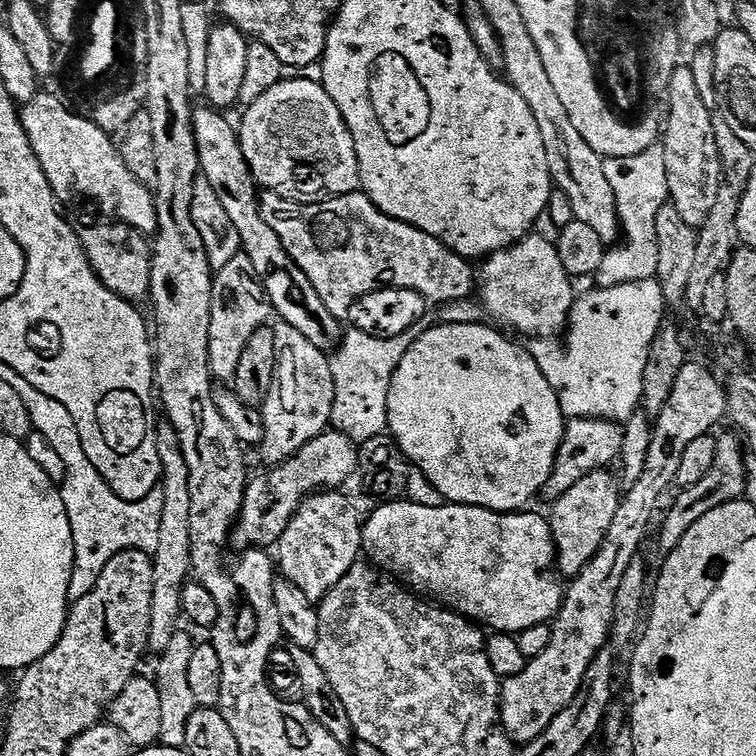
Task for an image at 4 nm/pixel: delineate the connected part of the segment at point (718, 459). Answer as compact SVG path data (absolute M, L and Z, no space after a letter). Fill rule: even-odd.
M734 442L717 443L714 464L702 481L695 483L690 488L683 489L680 496L675 500L669 510L660 530L658 542L663 553L672 552L676 549L681 538L684 537L694 526L694 523L705 517L712 509L720 505L728 504L733 500L741 499L746 491L746 464L745 455L742 454L739 446Z

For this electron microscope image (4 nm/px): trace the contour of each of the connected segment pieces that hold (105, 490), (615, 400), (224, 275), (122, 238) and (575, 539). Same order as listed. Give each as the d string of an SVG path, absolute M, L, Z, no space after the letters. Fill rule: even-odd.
M33 391L28 397L28 413L37 433L46 436L53 448L62 450L70 456L73 464L66 468L66 478L60 486L63 494L63 505L66 506L67 516L70 518L71 534L75 542L84 542L92 538L98 544L106 542L112 544L112 550L138 550L154 554L158 548L159 531L162 524L162 511L165 496L161 489L156 489L140 500L126 500L107 487L105 480L95 470L93 463L84 458L81 438L74 426L70 412L56 399L52 399L38 391ZM91 497L95 504L92 505Z
M659 279L623 283L613 288L596 288L577 299L565 348L556 338L531 341L532 357L558 394L565 417L625 422L635 414L636 407L641 407L644 375L656 335L666 319L666 303Z
M241 252L226 265L226 268L217 271L213 277L212 302L211 302L211 328L210 328L210 346L208 353L211 358L211 370L213 377L222 384L233 383L236 379L240 358L252 338L254 332L264 326L271 317L272 307L268 300L268 292L261 282L260 275L254 267L248 255Z
M119 222L111 223L92 224L84 229L81 227L78 232L80 241L101 282L123 300L140 302L152 290L153 245L149 237L137 228Z
M601 470L588 474L551 505L552 538L558 553L558 568L565 577L568 575L568 578L575 578L579 575L598 554L607 531L610 530L622 497L622 488L620 490L616 485L616 480L610 472Z

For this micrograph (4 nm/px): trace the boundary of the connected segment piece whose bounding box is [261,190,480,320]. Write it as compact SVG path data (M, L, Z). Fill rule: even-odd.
M265 191L261 195L261 212L266 224L278 234L285 250L291 254L292 260L310 278L326 308L339 320L347 319L352 304L358 299L384 288L418 291L435 305L458 302L477 293L480 276L471 261L451 251L425 231L390 218L363 191L315 202L283 199L276 192Z

